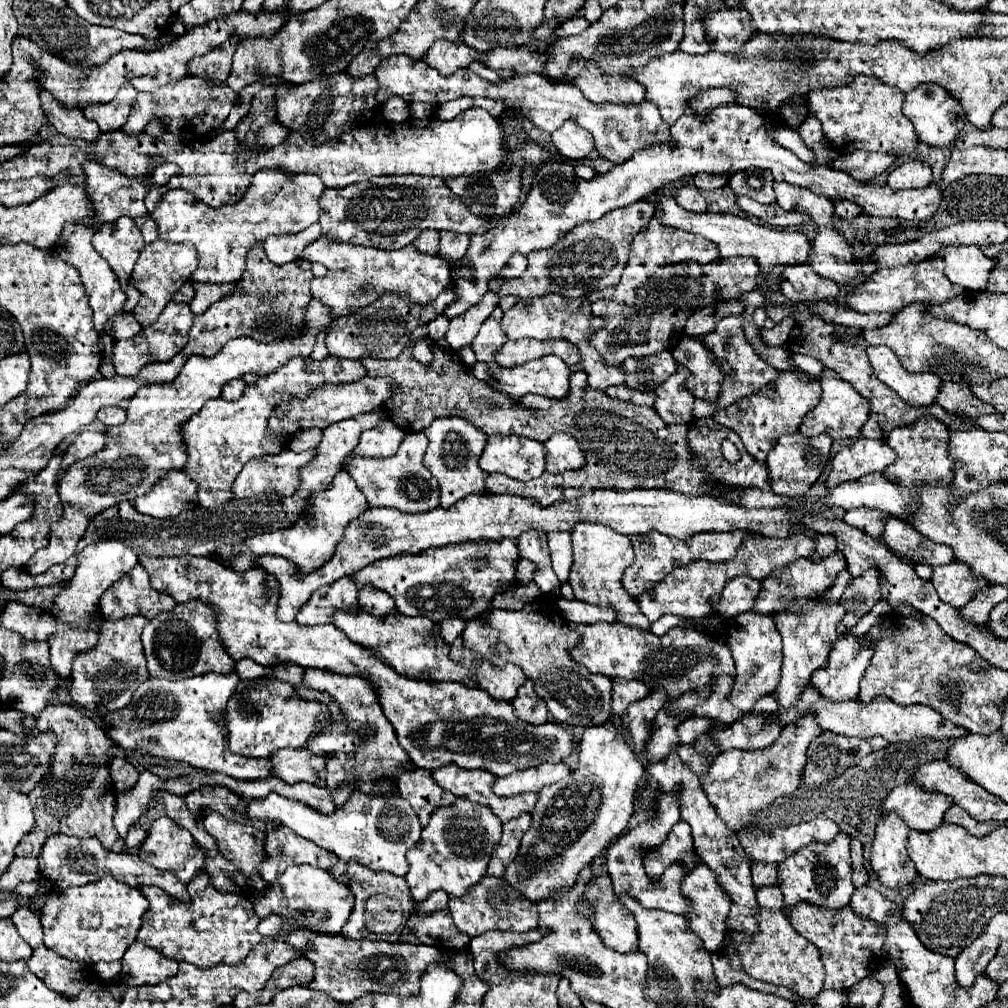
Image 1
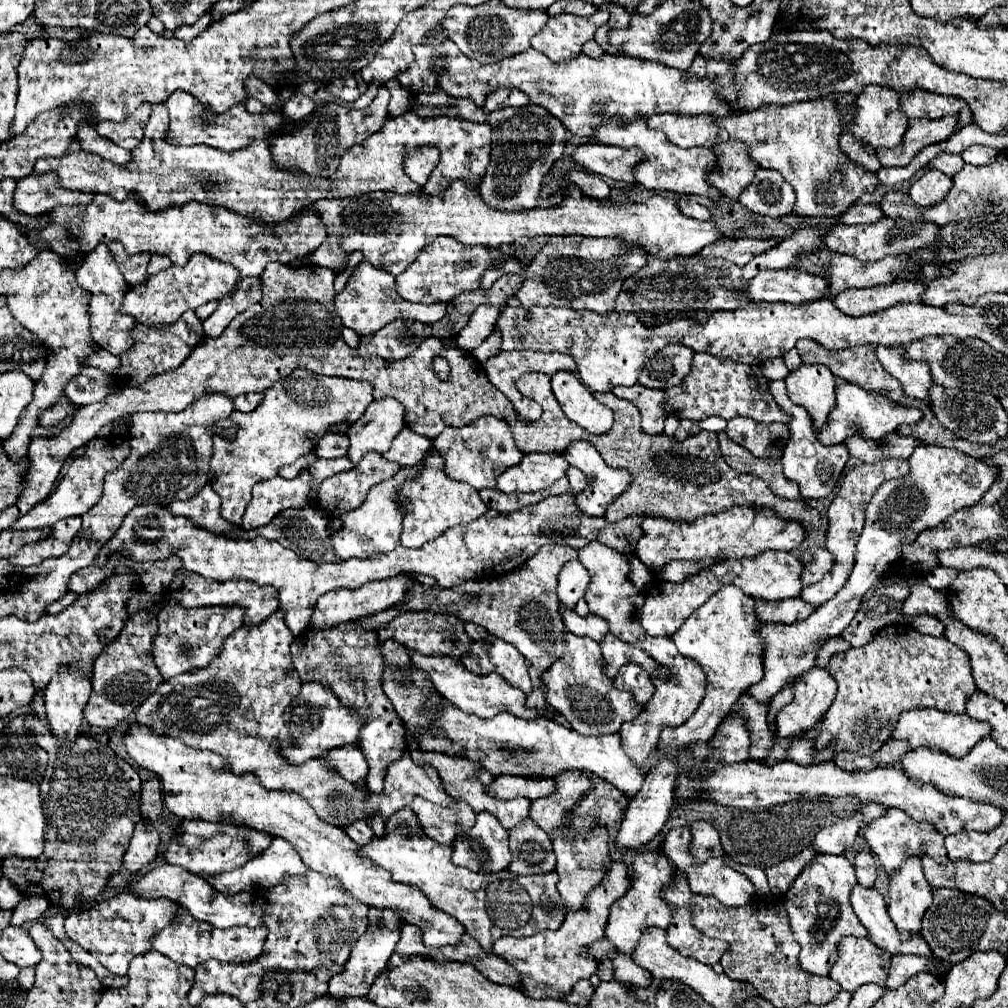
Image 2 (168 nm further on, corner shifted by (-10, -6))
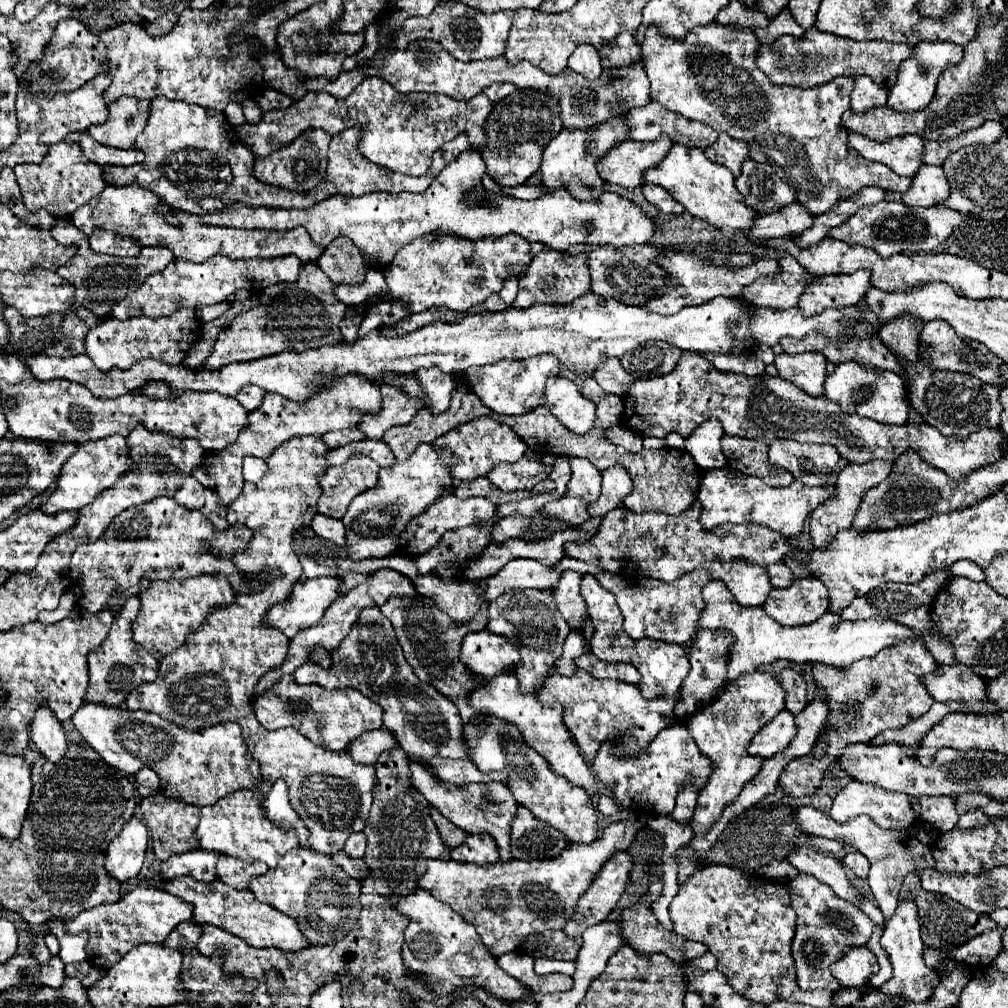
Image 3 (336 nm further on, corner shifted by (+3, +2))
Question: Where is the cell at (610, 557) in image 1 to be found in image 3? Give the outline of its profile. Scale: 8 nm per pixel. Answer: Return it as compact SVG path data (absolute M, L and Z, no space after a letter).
M584 575L580 589L582 589L582 597L588 603L590 617L594 621L594 635L592 635L592 641L590 641L592 653L600 661L608 661L608 655L612 655L612 663L622 661L622 663L634 665L642 675L638 687L644 693L644 697L676 695L680 691L684 677L688 675L688 669L690 669L686 651L680 645L672 645L672 643L662 643L662 641L652 641L652 639L640 639L640 641L630 639L624 633L622 613L620 613L620 607L616 605L616 601L614 601L612 593L608 593L604 587L600 587L600 583L596 583L596 579L592 575Z

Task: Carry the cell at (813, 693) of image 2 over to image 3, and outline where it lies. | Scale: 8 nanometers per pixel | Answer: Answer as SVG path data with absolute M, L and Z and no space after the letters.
M780 711L768 725L764 725L748 745L746 753L752 757L768 759L776 753L782 753L792 737L796 735L796 723L794 715L788 711Z

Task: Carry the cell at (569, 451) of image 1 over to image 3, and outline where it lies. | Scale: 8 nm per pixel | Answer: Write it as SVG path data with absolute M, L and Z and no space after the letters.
M608 469L602 473L602 493L594 505L588 507L592 517L604 517L608 511L622 507L622 499L630 495L632 481L624 469Z

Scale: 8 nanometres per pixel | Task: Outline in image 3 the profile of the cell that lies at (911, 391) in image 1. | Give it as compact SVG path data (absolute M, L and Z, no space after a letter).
M896 317L896 321L890 321L884 327L884 337L880 339L888 343L888 349L892 349L894 353L904 353L904 357L916 357L922 327L924 323L916 317Z

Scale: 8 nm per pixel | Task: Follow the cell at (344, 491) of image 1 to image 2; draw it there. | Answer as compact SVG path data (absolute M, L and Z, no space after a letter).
M407 467L401 469L393 479L383 481L369 489L365 501L347 513L339 517L341 525L329 533L331 547L339 559L349 559L349 557L371 557L377 553L391 551L399 543L399 533L401 533L401 509L395 505L397 501L397 491L401 489L405 477L413 477L413 471Z

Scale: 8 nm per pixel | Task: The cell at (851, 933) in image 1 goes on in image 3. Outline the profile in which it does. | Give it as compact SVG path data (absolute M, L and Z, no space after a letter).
M848 949L844 957L832 965L832 975L840 981L842 987L860 987L870 981L878 971L876 957L866 949Z

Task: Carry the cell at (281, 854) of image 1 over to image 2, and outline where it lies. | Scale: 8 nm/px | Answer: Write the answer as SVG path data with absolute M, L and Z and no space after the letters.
M275 837L263 855L253 857L249 863L245 863L243 867L235 869L235 871L225 871L225 873L221 873L221 877L213 877L213 881L209 881L209 883L221 893L235 895L241 891L259 891L263 887L269 889L273 885L279 885L285 879L285 875L301 875L301 873L305 873L305 869L307 867L303 863L303 859L299 857L297 849L293 845L289 845L285 839Z

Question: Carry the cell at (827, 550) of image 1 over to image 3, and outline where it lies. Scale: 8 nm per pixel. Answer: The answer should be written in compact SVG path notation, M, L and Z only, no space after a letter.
M768 565L766 571L774 589L786 589L792 585L792 571L786 565Z

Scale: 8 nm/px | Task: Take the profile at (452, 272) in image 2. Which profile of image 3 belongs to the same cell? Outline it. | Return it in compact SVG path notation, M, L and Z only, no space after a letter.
M424 235L396 253L394 261L384 271L384 279L390 295L404 301L414 313L442 305L456 313L464 313L486 301L492 293L498 293L508 277L522 277L530 261L530 243L520 235L484 237L478 241Z

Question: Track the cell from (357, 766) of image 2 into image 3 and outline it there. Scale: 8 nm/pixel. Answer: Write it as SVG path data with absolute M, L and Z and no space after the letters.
M378 729L378 731L368 731L360 735L356 741L352 741L348 753L354 757L354 761L360 761L364 765L374 765L384 751L390 751L394 747L396 739L392 737L392 733Z

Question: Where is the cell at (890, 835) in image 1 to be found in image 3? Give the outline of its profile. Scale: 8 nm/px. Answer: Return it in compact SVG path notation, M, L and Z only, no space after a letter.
M900 901L896 907L896 913L892 915L892 919L886 923L884 935L880 939L884 951L890 957L894 975L888 983L884 983L880 987L882 993L888 993L890 997L908 997L910 1001L922 1003L926 1001L936 985L940 983L940 977L936 975L934 969L926 967L924 963L924 941L920 937L920 923L918 923L918 913L916 913L916 905L912 905L912 901Z

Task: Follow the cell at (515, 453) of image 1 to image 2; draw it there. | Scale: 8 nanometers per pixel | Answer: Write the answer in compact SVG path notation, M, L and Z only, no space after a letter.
M527 453L517 465L497 477L497 489L505 493L541 491L563 477L567 469L569 463L563 453Z

